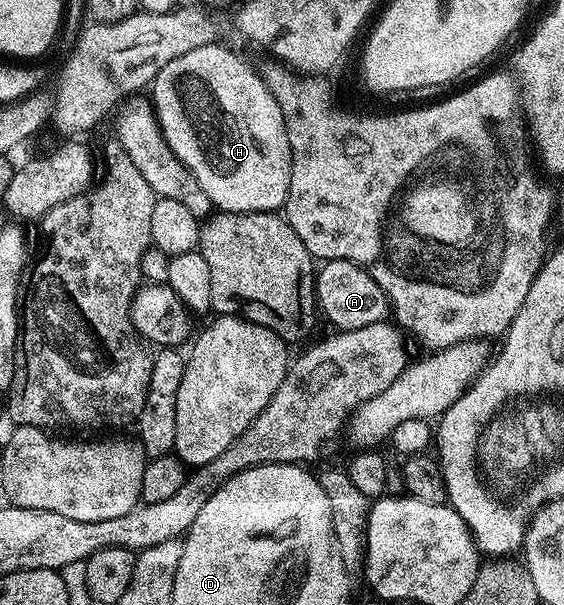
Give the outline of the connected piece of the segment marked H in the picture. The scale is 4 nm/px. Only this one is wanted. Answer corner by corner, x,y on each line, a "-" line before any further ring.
217,42
204,45
200,49
192,49
192,53
184,53
184,57
176,57
160,69
160,73
154,78
152,84
152,102
154,113
158,117
158,124
162,135
168,141
172,153
191,173
196,177
200,189
208,193
211,204
219,211
272,211
277,212
286,206
286,194
290,188
290,146
288,145
288,133
284,129
284,117
280,113
280,105
276,105
276,97
268,93
268,85
264,85
261,74
254,71
234,51
226,47
218,47

